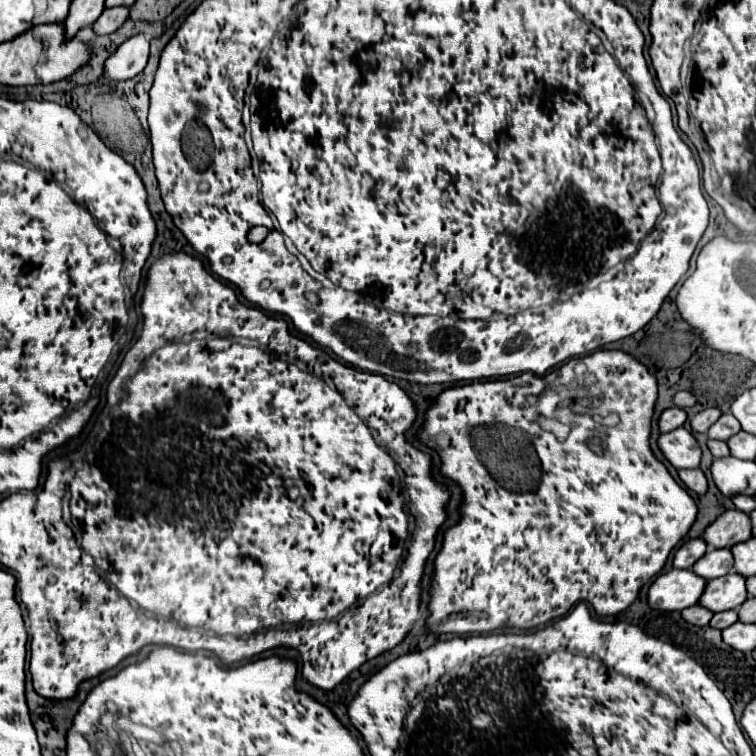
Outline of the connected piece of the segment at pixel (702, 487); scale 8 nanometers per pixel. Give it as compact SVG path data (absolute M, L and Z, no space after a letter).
M695 468L695 470L681 470L679 478L683 480L683 484L689 490L697 492L699 496L703 496L707 492L707 478L705 478L705 474L699 468Z

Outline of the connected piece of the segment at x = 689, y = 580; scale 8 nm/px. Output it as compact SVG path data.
M669 570L651 580L647 590L649 608L673 612L695 606L703 594L705 580L691 570Z

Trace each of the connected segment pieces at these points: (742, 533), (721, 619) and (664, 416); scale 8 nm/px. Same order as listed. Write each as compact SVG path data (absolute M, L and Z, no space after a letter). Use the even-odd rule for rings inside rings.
M725 510L715 522L711 522L703 540L709 548L731 548L733 544L745 542L751 538L751 522L749 516L741 510Z
M725 610L725 612L713 614L713 618L709 620L709 626L723 630L723 628L735 624L735 622L737 622L737 612L735 612L735 610Z
M677 406L667 408L667 410L663 410L661 416L659 416L659 430L661 430L661 432L671 432L671 430L683 426L685 420L687 420L685 410L681 410L681 408L677 408Z

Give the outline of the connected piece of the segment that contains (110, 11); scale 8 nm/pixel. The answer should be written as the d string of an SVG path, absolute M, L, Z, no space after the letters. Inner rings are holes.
M125 6L119 8L107 8L97 22L93 22L93 34L97 36L105 36L105 34L113 34L117 28L123 26L123 22L129 18L129 10Z

